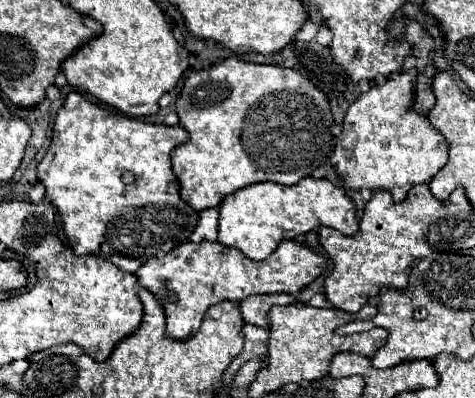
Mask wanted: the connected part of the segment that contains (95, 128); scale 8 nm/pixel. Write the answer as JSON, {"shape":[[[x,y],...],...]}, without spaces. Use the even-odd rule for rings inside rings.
{"shape":[[[71,92],[65,100],[65,104],[59,108],[57,112],[57,118],[55,118],[55,124],[53,124],[53,140],[51,140],[51,146],[47,150],[47,154],[43,156],[43,160],[39,162],[37,166],[37,178],[39,182],[45,186],[45,198],[55,206],[55,210],[61,214],[61,220],[63,220],[63,232],[73,248],[73,252],[77,256],[81,254],[119,254],[119,256],[129,256],[129,258],[151,258],[151,256],[165,256],[167,252],[171,252],[175,246],[183,244],[189,240],[193,228],[197,226],[197,212],[181,200],[179,196],[179,182],[171,170],[171,160],[169,160],[169,152],[187,142],[189,140],[189,134],[181,128],[181,126],[165,126],[165,124],[151,124],[151,122],[141,122],[141,120],[135,120],[135,118],[129,118],[129,116],[123,116],[123,114],[111,114],[107,112],[105,108],[99,108],[97,104],[89,102],[81,92]],[[125,172],[131,172],[135,176],[135,182],[133,184],[125,184],[121,180],[121,176]]]}

